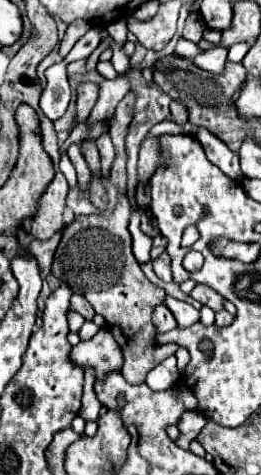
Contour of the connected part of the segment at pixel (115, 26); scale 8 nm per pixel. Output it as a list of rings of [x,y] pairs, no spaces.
[[[125,20],[109,22],[109,24],[107,24],[107,30],[109,30],[109,36],[111,36],[117,44],[125,44],[127,34],[129,34],[129,30],[127,30],[127,22],[125,22]]]

